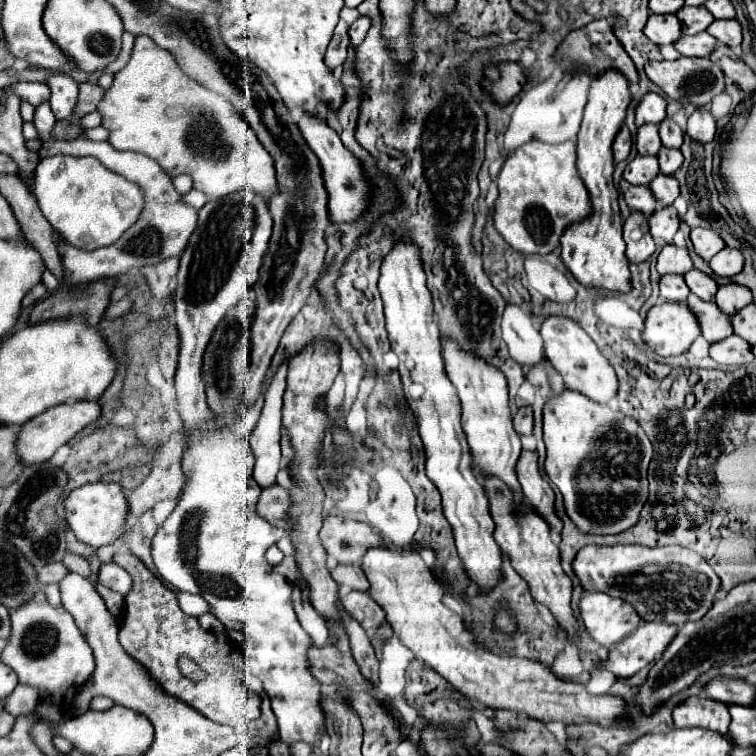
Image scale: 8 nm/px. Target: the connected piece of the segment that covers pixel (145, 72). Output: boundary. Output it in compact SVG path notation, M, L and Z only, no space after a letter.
M144 35L136 37L128 65L114 75L114 83L106 91L104 101L100 101L98 111L102 113L102 125L110 131L108 143L112 147L148 155L150 159L158 161L158 165L170 177L188 173L194 179L194 187L210 197L226 197L248 189L268 203L278 191L272 157L268 157L268 151L260 145L256 133L244 121L244 117L236 117L236 113L232 113L232 105L228 105L224 97L204 89L184 75L174 57Z

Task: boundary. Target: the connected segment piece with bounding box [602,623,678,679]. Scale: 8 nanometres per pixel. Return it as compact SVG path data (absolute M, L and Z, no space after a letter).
M642 623L632 637L626 637L616 649L610 651L608 659L602 663L602 669L614 673L618 679L632 677L636 671L662 657L676 633L676 625Z

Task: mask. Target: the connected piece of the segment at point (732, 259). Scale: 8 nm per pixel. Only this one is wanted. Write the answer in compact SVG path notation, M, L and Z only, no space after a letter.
M724 247L720 253L716 253L710 259L710 267L720 277L734 277L734 275L738 275L742 271L744 257L742 257L742 253L738 249Z

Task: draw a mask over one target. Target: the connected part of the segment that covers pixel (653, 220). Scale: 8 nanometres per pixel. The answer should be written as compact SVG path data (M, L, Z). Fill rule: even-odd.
M670 205L668 209L660 209L656 211L650 219L650 233L654 237L654 241L658 245L668 245L672 243L672 237L674 233L678 231L678 225L680 225L680 217L676 213L676 209Z

